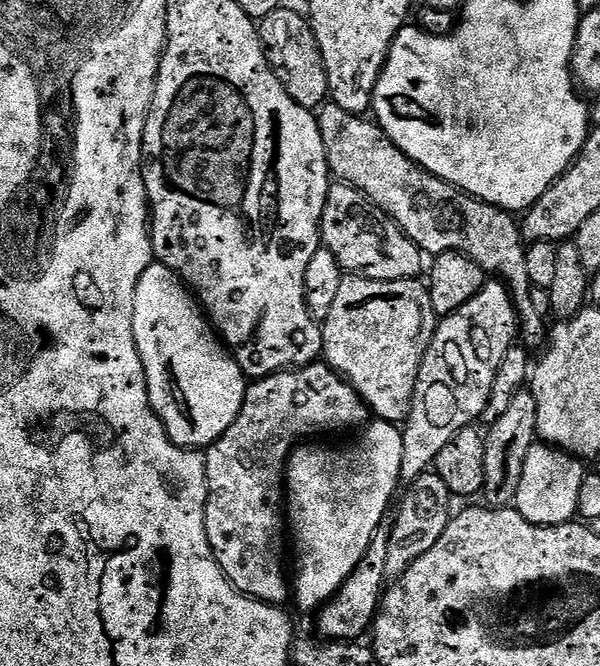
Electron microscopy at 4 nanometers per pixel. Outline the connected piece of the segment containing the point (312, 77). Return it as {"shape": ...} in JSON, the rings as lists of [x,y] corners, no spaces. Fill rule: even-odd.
{"shape":[[[287,6],[275,8],[259,21],[260,43],[262,51],[268,55],[268,66],[274,70],[284,92],[290,94],[300,108],[316,110],[329,99],[328,75],[311,23],[301,13],[300,16]]]}

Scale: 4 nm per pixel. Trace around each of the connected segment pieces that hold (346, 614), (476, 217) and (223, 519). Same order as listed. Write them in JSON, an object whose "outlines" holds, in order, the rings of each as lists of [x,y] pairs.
{"outlines":[[[[389,510],[384,515],[384,521],[378,526],[374,538],[370,538],[370,546],[366,550],[362,562],[358,562],[354,574],[337,590],[336,595],[323,608],[319,609],[318,615],[315,617],[315,619],[317,618],[316,628],[324,635],[325,641],[356,642],[361,639],[360,635],[363,632],[365,635],[371,629],[388,580],[386,550],[390,550],[390,534],[395,521],[395,511]]],[[[331,102],[325,103],[319,109],[316,116],[316,131],[322,134],[324,143],[324,158],[329,173],[339,183],[349,184],[352,188],[358,188],[377,208],[387,212],[392,221],[419,246],[420,251],[429,257],[435,258],[447,252],[461,252],[466,254],[478,266],[482,266],[485,274],[497,272],[499,283],[505,284],[508,293],[512,296],[512,302],[516,305],[518,317],[518,332],[522,337],[523,347],[529,350],[543,349],[546,344],[546,328],[544,332],[544,316],[536,309],[532,301],[534,289],[530,282],[530,273],[526,271],[526,254],[528,253],[526,241],[522,235],[521,225],[517,217],[511,212],[505,212],[503,208],[488,204],[484,200],[455,188],[445,180],[438,179],[424,168],[420,168],[408,157],[401,148],[394,143],[379,124],[371,119],[351,116],[342,106]]],[[[317,362],[315,364],[305,364],[295,370],[285,370],[276,372],[272,376],[261,376],[253,379],[249,383],[244,401],[242,402],[242,410],[238,414],[238,418],[234,418],[234,422],[230,426],[230,430],[226,430],[226,434],[219,436],[216,441],[208,445],[206,455],[204,456],[204,465],[206,466],[206,478],[208,479],[208,497],[206,498],[206,510],[204,511],[204,521],[206,522],[206,538],[210,542],[210,550],[212,556],[218,562],[218,566],[222,570],[222,574],[226,574],[229,582],[236,587],[237,592],[248,596],[252,600],[260,600],[263,604],[274,604],[277,606],[287,605],[290,600],[290,580],[284,577],[284,540],[286,544],[286,520],[282,513],[286,508],[286,465],[289,456],[292,455],[297,447],[299,436],[308,436],[304,438],[320,438],[323,432],[348,432],[351,428],[357,430],[363,429],[369,423],[370,413],[368,405],[364,399],[359,396],[352,388],[352,385],[344,379],[340,373],[335,372],[326,362]]]]}

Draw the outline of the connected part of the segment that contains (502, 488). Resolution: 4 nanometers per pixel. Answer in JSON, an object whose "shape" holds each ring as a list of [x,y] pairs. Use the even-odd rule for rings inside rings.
{"shape":[[[521,390],[514,394],[514,402],[504,411],[502,418],[487,429],[484,436],[485,482],[482,491],[483,503],[489,508],[507,508],[518,494],[518,482],[522,482],[522,466],[526,466],[526,454],[530,454],[532,445],[537,443],[538,402],[530,390]]]}

